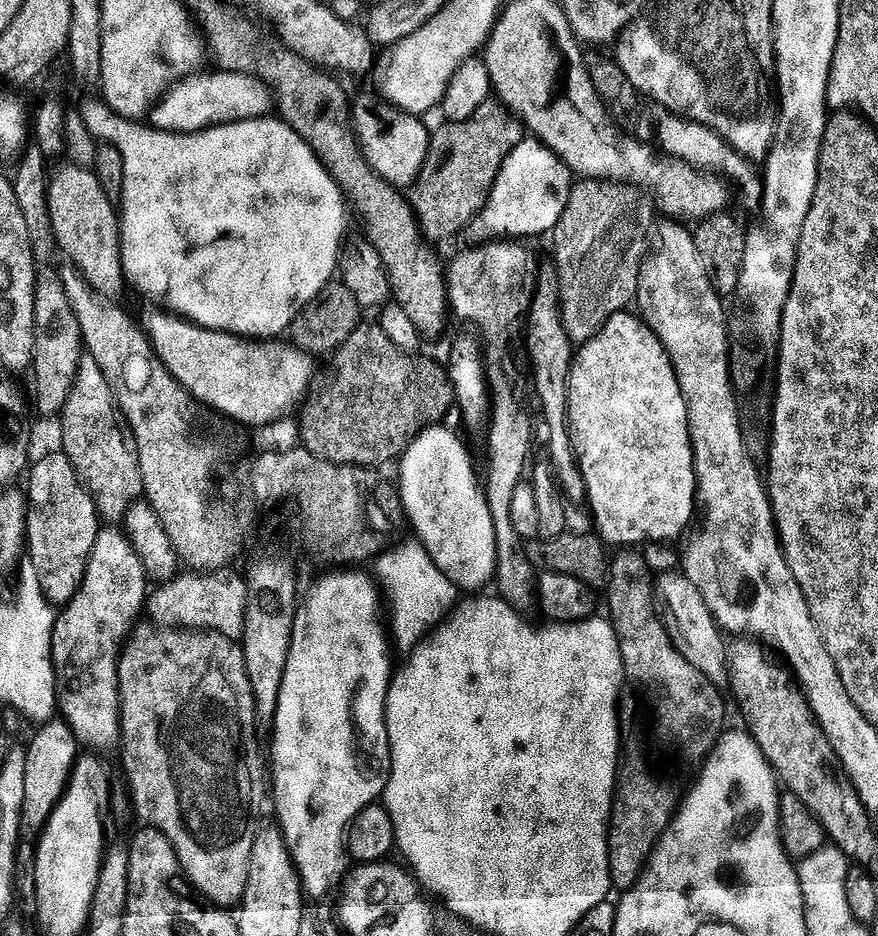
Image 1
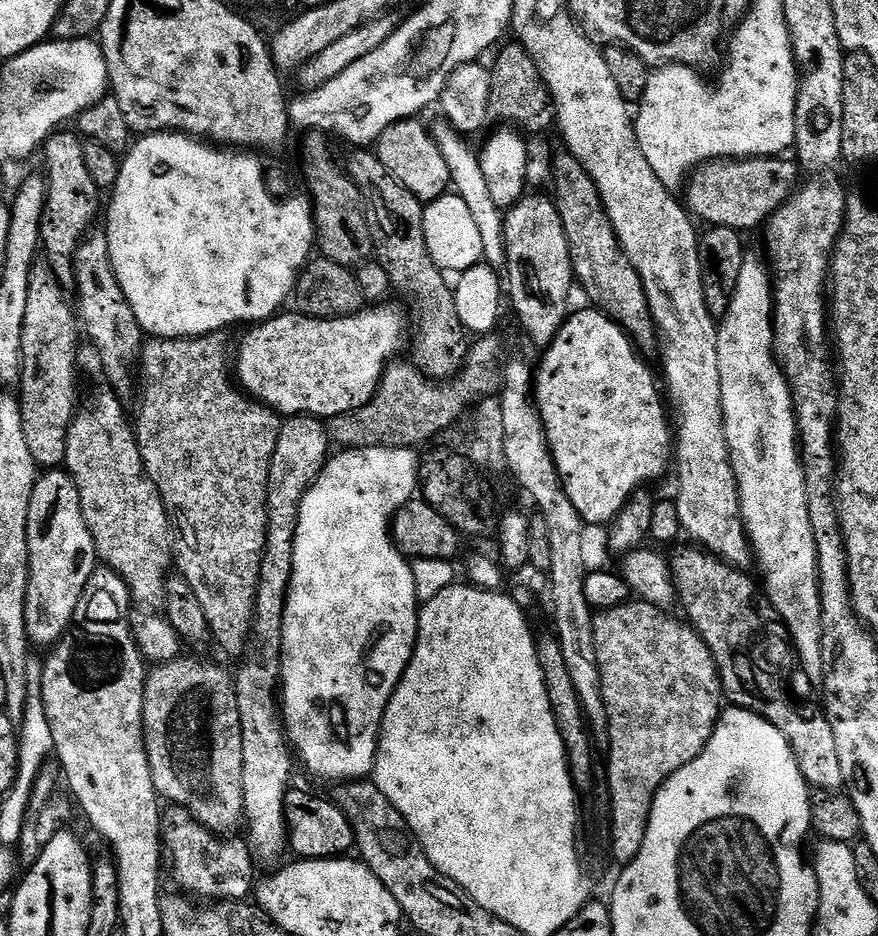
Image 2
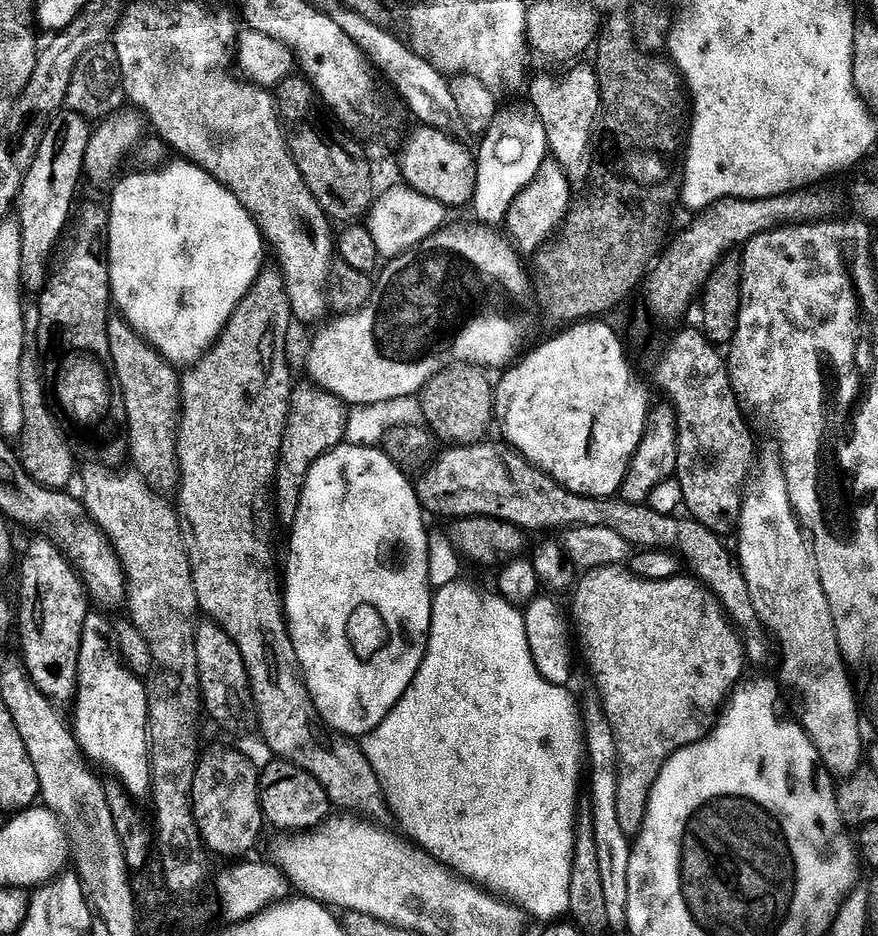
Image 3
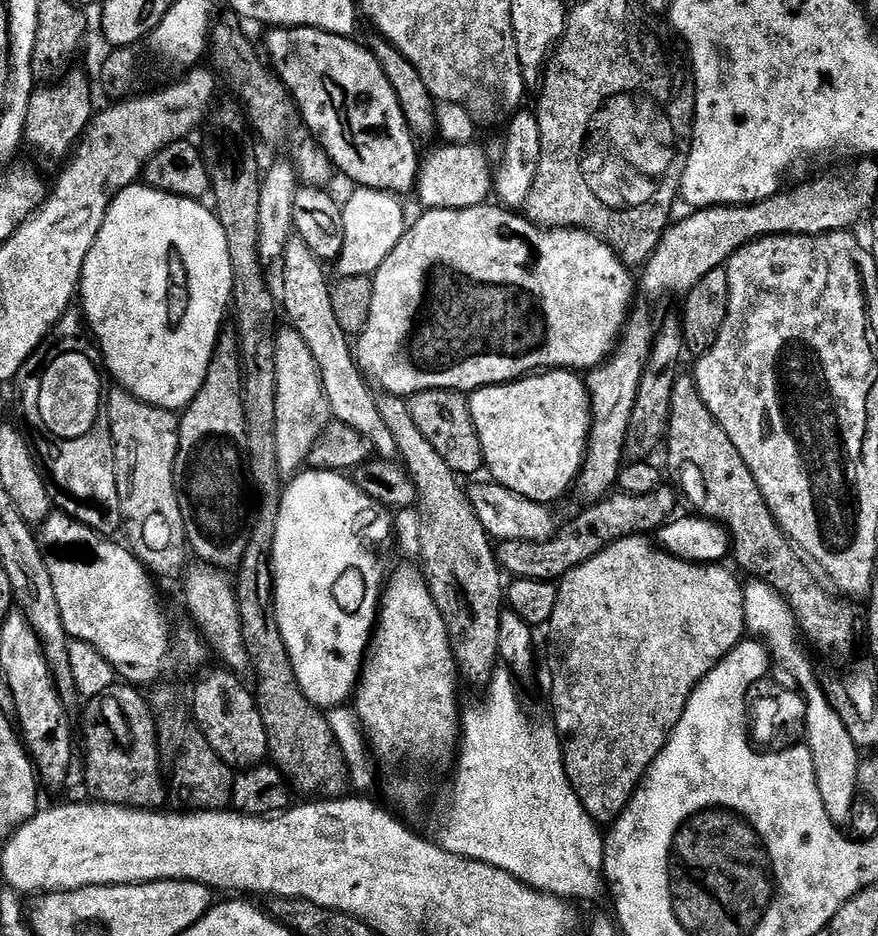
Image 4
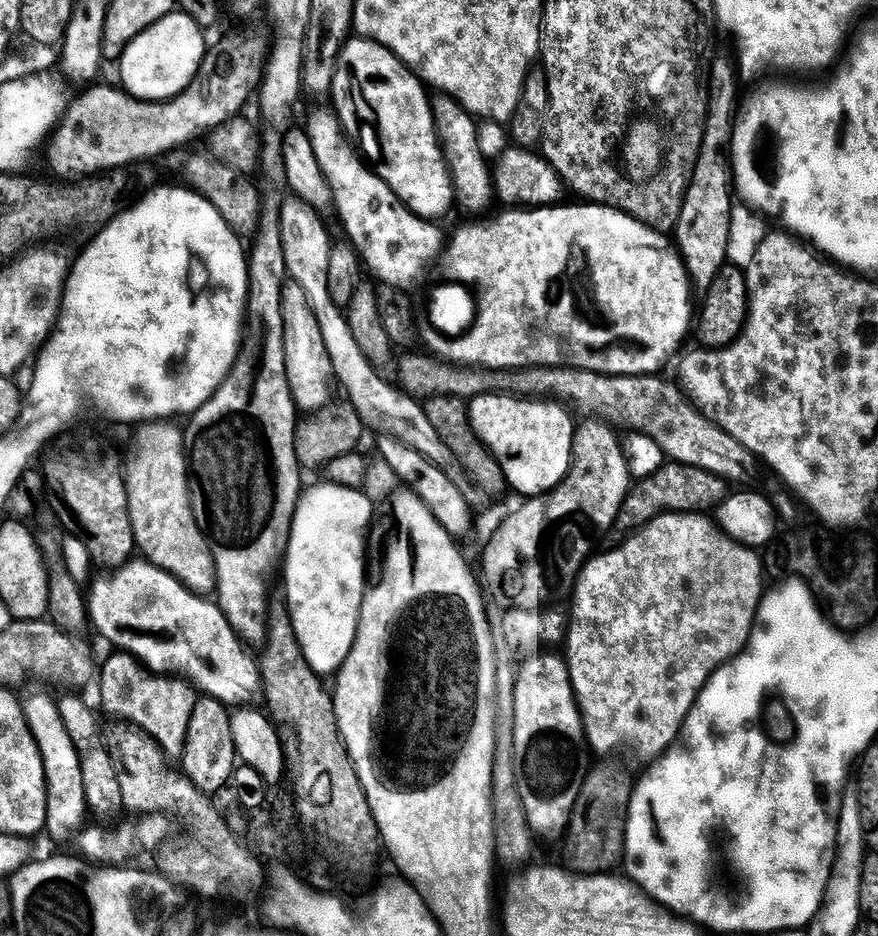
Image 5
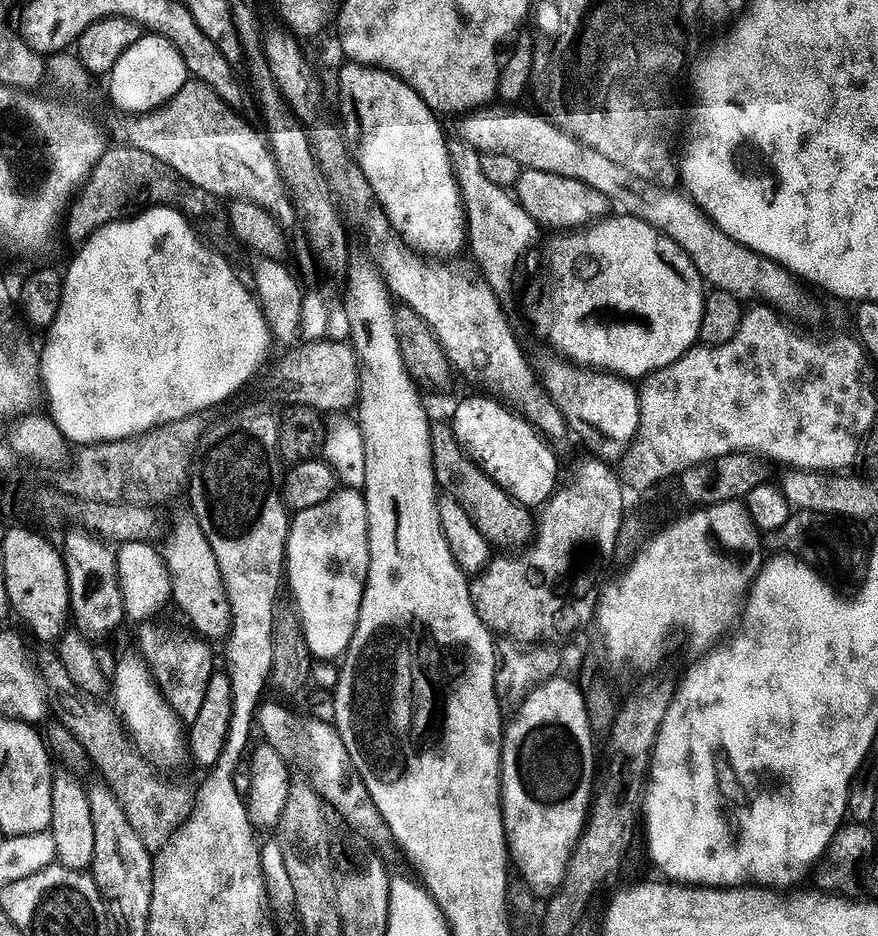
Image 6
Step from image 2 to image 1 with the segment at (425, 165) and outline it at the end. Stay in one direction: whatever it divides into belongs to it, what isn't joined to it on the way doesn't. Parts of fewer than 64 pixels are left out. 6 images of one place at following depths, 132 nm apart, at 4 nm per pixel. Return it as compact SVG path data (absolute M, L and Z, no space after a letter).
M375 99L356 100L351 109L351 123L356 138L360 141L364 157L380 177L401 190L411 189L428 157L430 128L423 124L425 121L421 117L393 108L383 99Z

